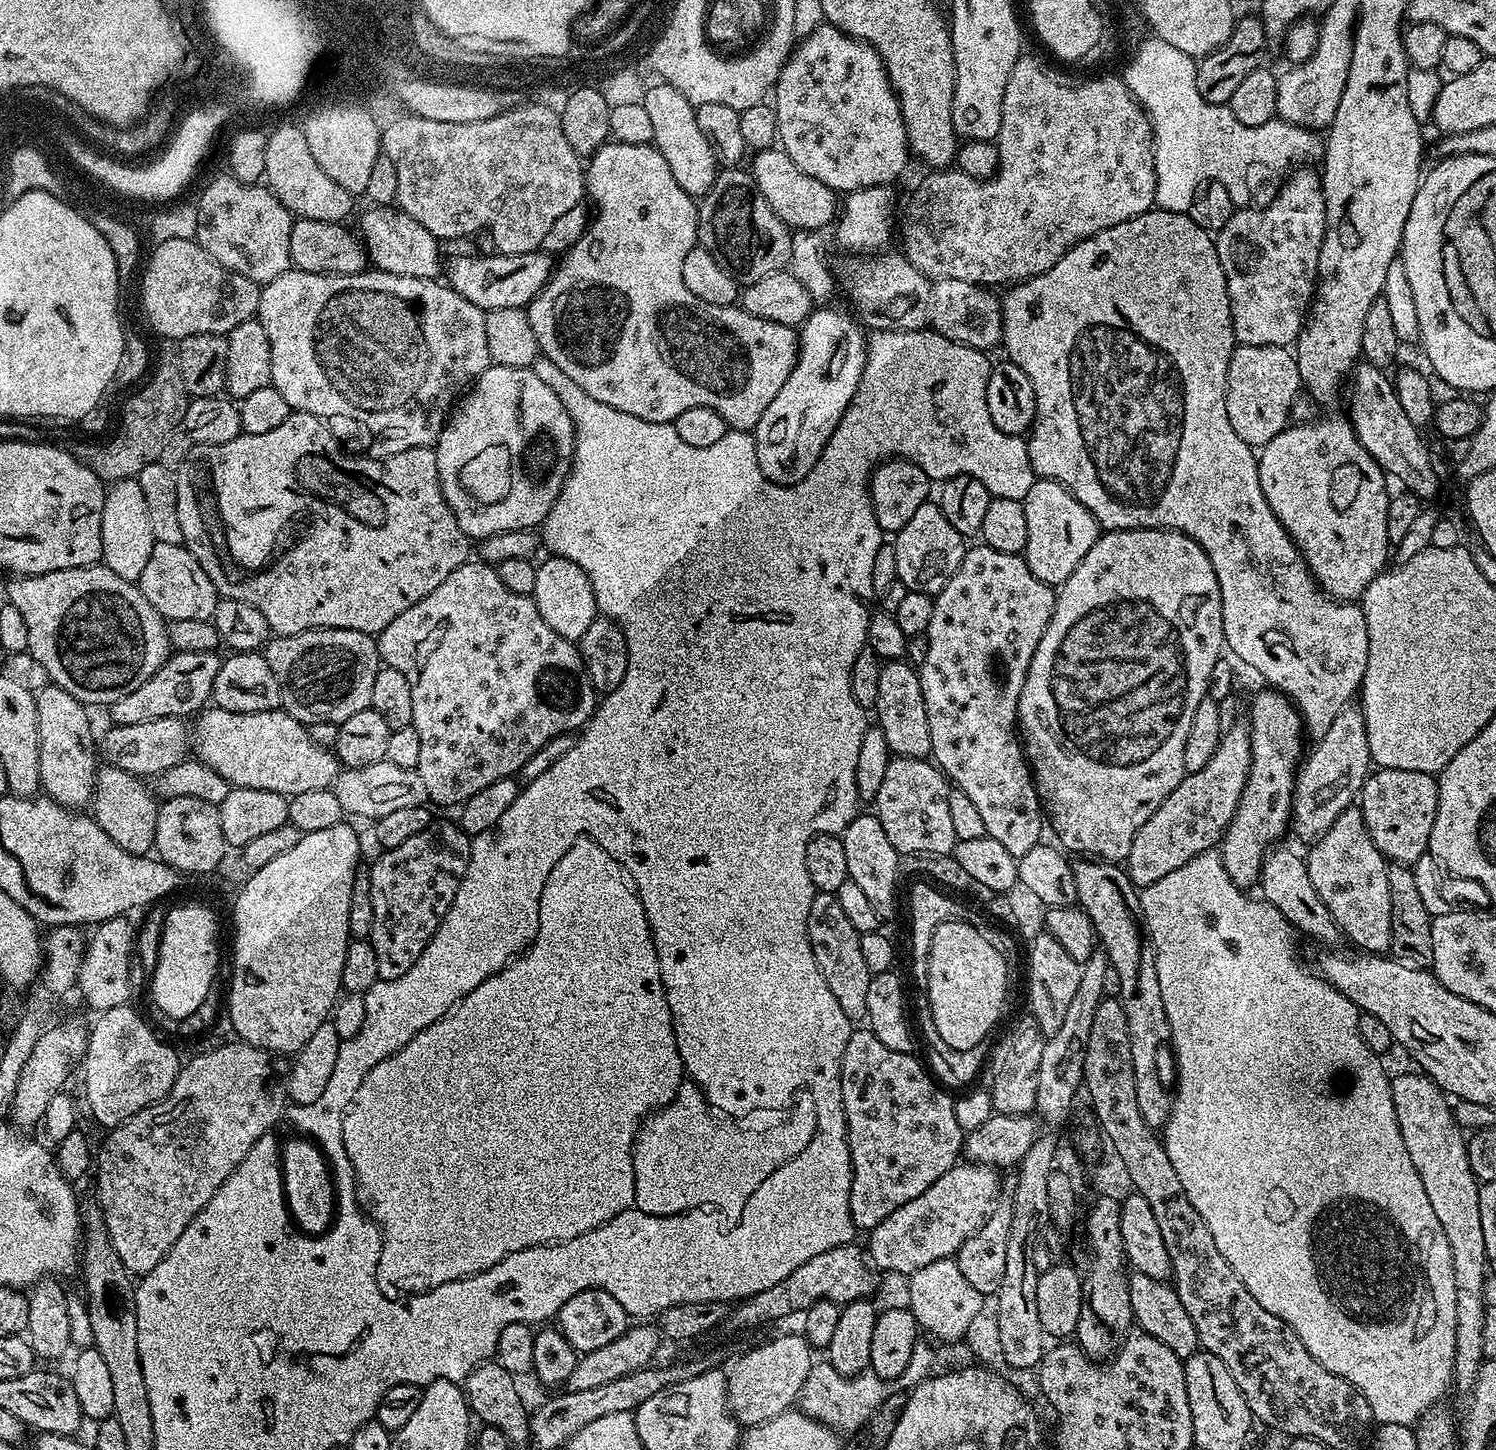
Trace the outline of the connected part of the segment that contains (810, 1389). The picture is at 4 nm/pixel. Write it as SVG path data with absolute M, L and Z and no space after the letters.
M918 1340L911 1351L910 1362L906 1370L896 1380L882 1379L876 1372L871 1370L860 1375L848 1377L838 1374L826 1360L813 1363L810 1374L800 1391L798 1401L800 1410L808 1417L814 1417L820 1424L826 1425L833 1431L845 1434L844 1432L859 1431L873 1414L892 1394L902 1390L911 1390L924 1380L940 1376L945 1371L946 1364L942 1362L941 1354L924 1340Z

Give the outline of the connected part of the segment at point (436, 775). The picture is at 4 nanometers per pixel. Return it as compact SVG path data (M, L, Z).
M467 562L458 566L458 570L454 570L454 574L450 574L446 582L438 586L438 590L430 590L430 594L426 594L422 602L414 602L410 610L402 610L402 614L398 614L398 618L394 618L394 622L390 622L386 630L378 633L376 640L376 648L380 652L381 661L387 667L398 670L405 676L406 682L410 682L410 699L414 701L412 725L414 730L418 730L419 739L418 766L415 769L418 778L422 778L422 786L426 786L428 800L433 805L441 804L444 808L454 807L453 809L464 805L470 798L474 798L478 790L486 790L490 782L515 777L520 768L526 766L527 760L537 750L542 750L546 742L550 742L550 738L566 736L583 729L593 712L596 711L598 703L598 693L588 680L579 647L573 641L562 638L562 634L554 634L554 630L550 630L550 626L542 622L542 614L538 614L538 606L531 596L514 594L506 590L502 578L498 578L493 565L483 562L475 563Z

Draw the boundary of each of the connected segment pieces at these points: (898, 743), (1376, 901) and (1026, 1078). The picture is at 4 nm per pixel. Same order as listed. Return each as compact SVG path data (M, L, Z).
M889 660L881 667L878 678L878 702L874 709L875 723L886 734L893 757L919 760L931 757L930 722L926 718L926 702L922 698L920 673L904 660Z
M1353 806L1342 810L1338 818L1311 845L1306 852L1308 861L1308 873L1314 890L1318 890L1318 898L1326 902L1334 922L1342 933L1345 941L1357 944L1359 951L1364 954L1384 954L1390 949L1390 886L1386 886L1386 874L1388 873L1389 861L1374 846L1370 834L1366 830L1366 822L1362 818L1359 807Z
M1024 1014L1008 1028L1008 1033L991 1049L992 1107L1001 1116L1026 1116L1036 1107L1038 1094L1038 1065L1046 1037L1031 1014Z

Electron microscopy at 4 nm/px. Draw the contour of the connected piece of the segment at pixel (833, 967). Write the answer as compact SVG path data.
M817 892L810 902L810 918L806 918L806 930L810 946L814 950L814 962L830 986L830 994L842 1006L842 1014L853 1022L863 1021L866 1017L866 993L870 990L873 972L866 966L862 955L860 932L854 930L850 918L846 918L842 906L834 892Z

